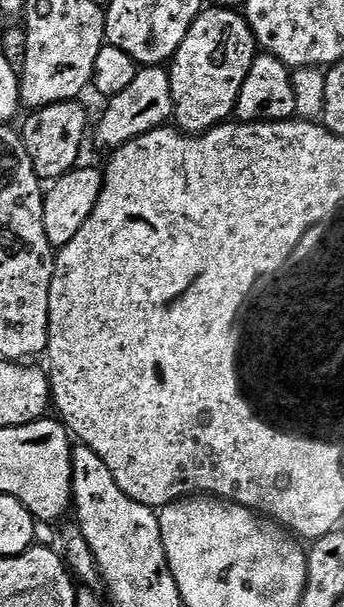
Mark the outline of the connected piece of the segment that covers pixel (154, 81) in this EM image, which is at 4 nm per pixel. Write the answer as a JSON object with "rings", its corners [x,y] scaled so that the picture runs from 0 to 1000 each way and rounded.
{"rings":[[[471,109],[404,110],[395,129],[349,155],[317,160],[308,180],[285,198],[285,231],[308,247],[346,244],[384,234],[407,221],[430,221],[448,211],[468,211],[497,196],[500,168],[491,148],[494,120]]]}

